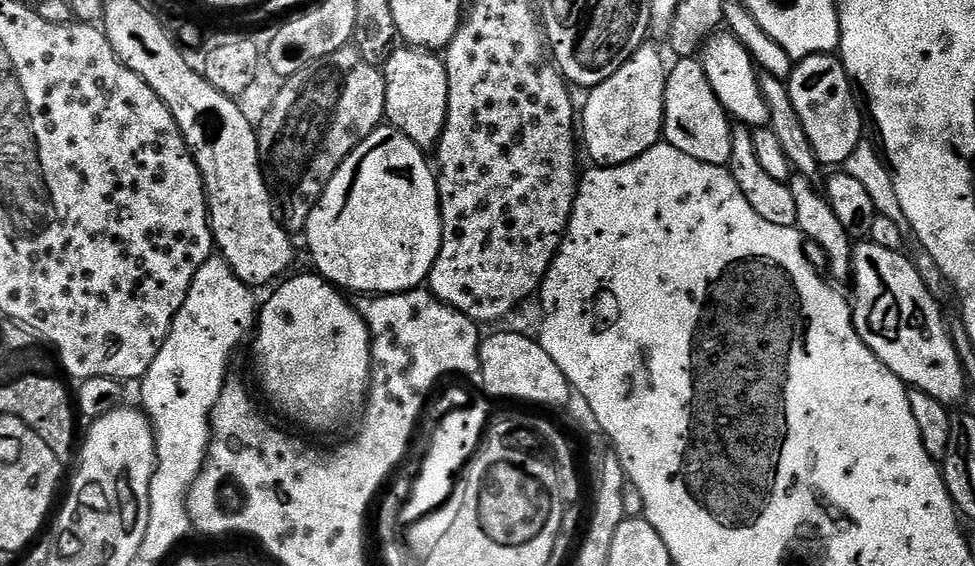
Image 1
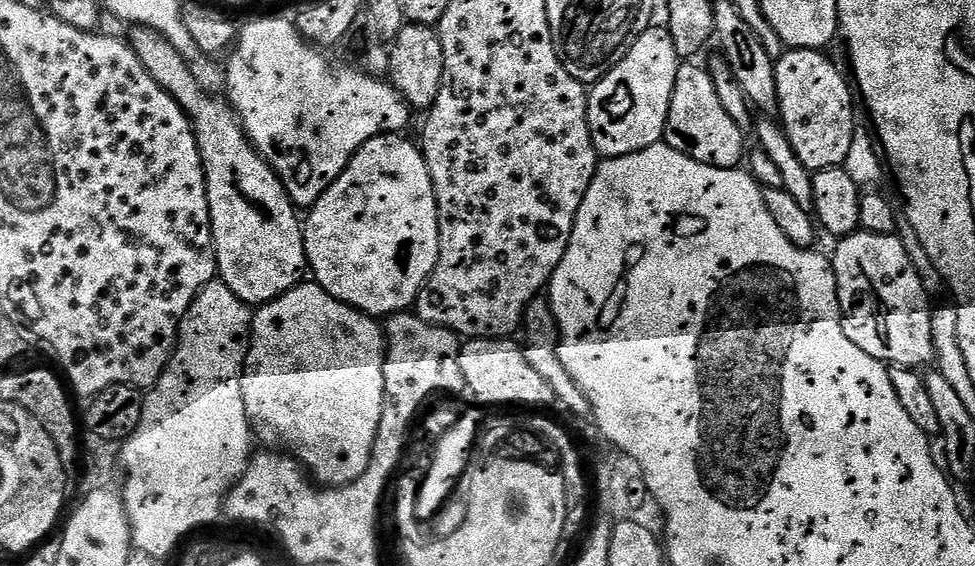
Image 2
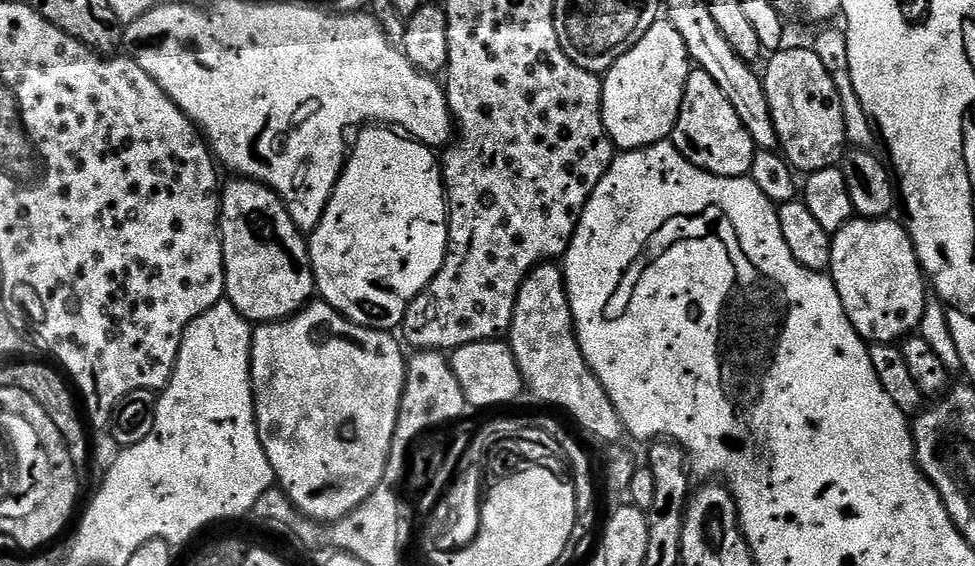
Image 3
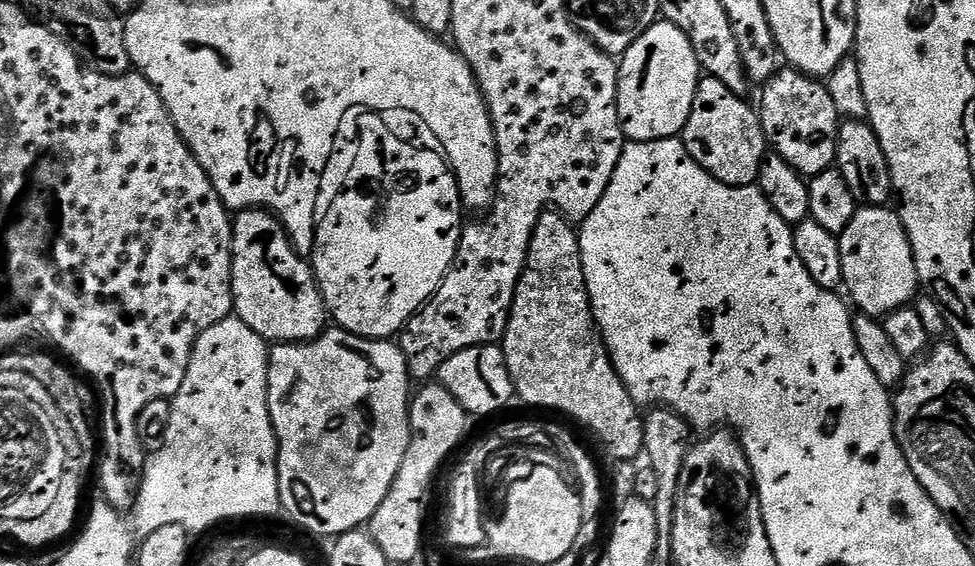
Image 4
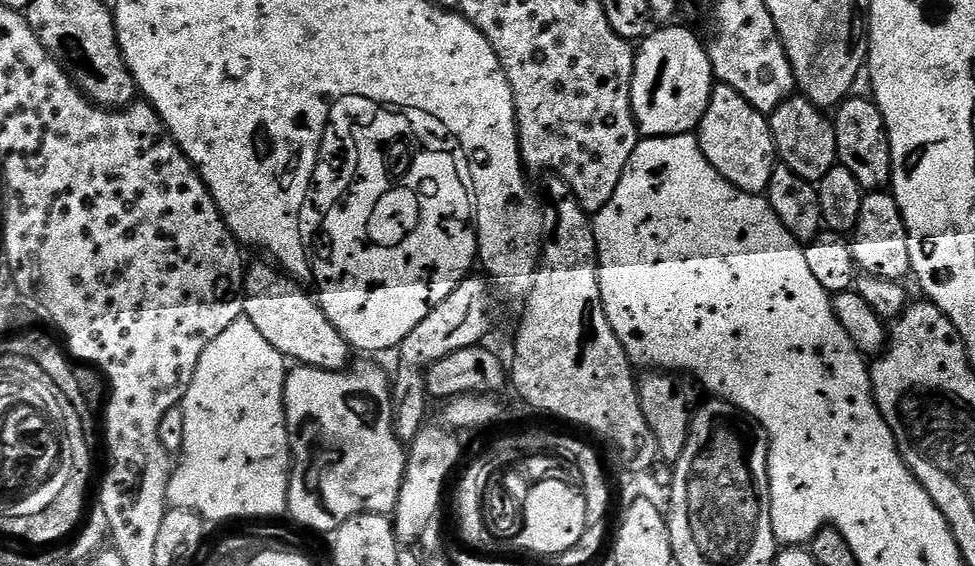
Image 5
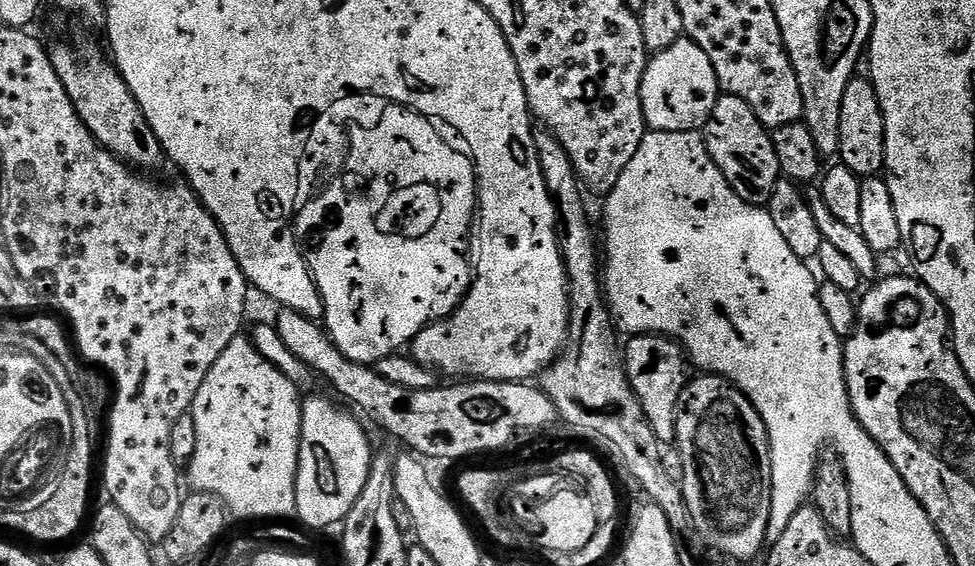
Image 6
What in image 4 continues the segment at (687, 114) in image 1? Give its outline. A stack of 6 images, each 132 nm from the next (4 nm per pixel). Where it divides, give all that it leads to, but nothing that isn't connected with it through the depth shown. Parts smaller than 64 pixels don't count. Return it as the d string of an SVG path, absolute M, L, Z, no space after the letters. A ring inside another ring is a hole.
M705 75L694 94L694 106L690 110L690 118L682 133L682 139L690 158L694 158L694 162L698 162L698 166L705 168L714 179L732 188L746 188L755 185L760 179L760 167L766 155L764 127L760 121L759 111L753 105L751 108L748 102L745 97L734 94L734 91L730 90L730 87L718 77Z

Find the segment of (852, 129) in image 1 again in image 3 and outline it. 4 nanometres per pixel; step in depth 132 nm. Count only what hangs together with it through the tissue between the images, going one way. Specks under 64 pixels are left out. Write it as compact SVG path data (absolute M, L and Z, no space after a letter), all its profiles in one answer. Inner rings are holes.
M785 46L767 58L768 69L765 72L763 70L762 79L766 98L769 100L770 114L774 118L774 130L778 130L779 151L784 159L800 174L837 167L846 152L846 125L843 122L842 102L838 98L834 78L826 74L822 58L818 58L818 54L811 47L791 48L791 46Z

